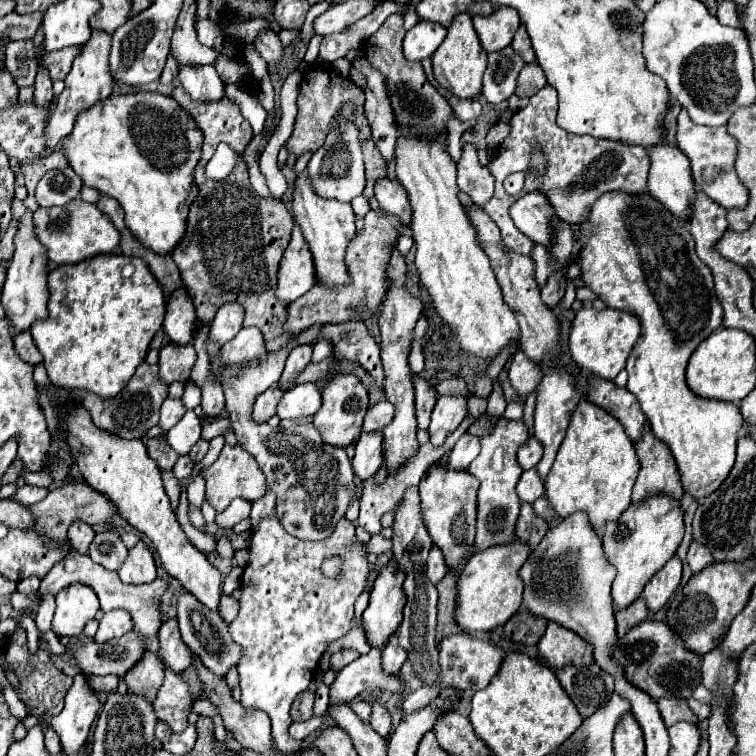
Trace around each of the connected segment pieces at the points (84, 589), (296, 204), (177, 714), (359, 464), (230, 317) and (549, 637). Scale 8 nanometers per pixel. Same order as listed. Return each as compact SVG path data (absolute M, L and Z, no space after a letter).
M72 583L56 595L56 613L52 631L68 637L78 637L84 625L100 609L96 593L84 583Z
M302 171L296 177L296 183L294 183L292 213L294 213L294 221L300 225L300 229L304 233L304 239L308 241L310 251L314 255L318 281L324 281L328 287L348 283L348 273L346 273L346 265L344 265L344 251L346 251L346 245L350 243L352 235L356 233L354 211L350 207L350 203L320 197L314 191L308 173Z
M164 667L164 683L154 699L158 719L168 723L172 733L182 733L188 727L188 715L192 713L194 701L196 699L190 695L190 687L182 679L182 673Z
M362 433L356 443L356 455L352 459L354 473L364 481L374 477L380 465L380 433Z
M228 303L226 307L220 307L214 321L210 323L210 339L218 345L228 343L242 329L242 321L244 321L244 311L238 303Z
M554 621L548 623L546 633L538 641L538 655L548 667L554 667L556 671L568 665L586 667L594 661L592 645Z

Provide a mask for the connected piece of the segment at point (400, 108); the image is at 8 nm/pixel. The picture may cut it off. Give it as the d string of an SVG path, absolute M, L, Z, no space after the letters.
M390 15L384 25L370 35L366 41L364 57L370 61L372 67L380 69L388 81L388 91L390 91L390 101L396 119L402 125L412 127L414 133L436 133L440 139L446 137L446 121L452 115L452 109L448 101L428 83L422 65L416 61L408 61L402 55L402 39L404 39L404 27L402 27L402 15Z

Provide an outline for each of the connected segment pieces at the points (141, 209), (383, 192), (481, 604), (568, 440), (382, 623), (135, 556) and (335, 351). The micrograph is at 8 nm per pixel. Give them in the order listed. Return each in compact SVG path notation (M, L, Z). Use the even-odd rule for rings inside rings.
M146 91L112 95L78 115L74 131L70 137L66 137L62 149L66 151L72 169L82 177L84 185L112 195L122 205L126 227L142 247L152 249L156 255L172 253L172 249L184 237L188 209L198 195L194 167L198 165L202 153L202 131L198 129L196 121L176 103L176 99Z
M380 179L374 185L374 197L380 203L380 207L384 211L390 211L392 215L400 217L406 225L410 223L410 203L408 203L408 195L404 191L404 187L400 187L400 183L396 179Z
M514 539L512 543L488 547L486 551L480 551L470 557L470 561L462 569L456 587L458 595L454 619L458 625L462 625L462 629L486 633L496 629L498 625L504 625L518 611L524 593L524 583L518 571L528 559L528 553L530 553L528 543Z
M582 397L570 415L566 437L548 473L546 497L560 517L568 517L574 511L586 511L592 527L602 537L604 523L618 519L620 513L630 507L638 467L640 463L634 453L634 445L624 433L624 427L620 427L620 421Z
M390 561L374 581L370 603L362 615L366 641L370 647L382 649L388 643L388 637L396 633L402 623L404 575L396 571L396 565Z
M138 541L130 549L128 559L120 567L118 575L120 575L120 579L124 583L130 583L130 585L152 583L156 579L156 563L154 563L154 557L152 557L150 549L142 541Z
M342 323L342 325L322 325L316 341L330 341L332 355L336 359L350 359L360 363L376 381L380 389L384 389L384 369L380 359L380 347L368 333L366 325L356 323Z

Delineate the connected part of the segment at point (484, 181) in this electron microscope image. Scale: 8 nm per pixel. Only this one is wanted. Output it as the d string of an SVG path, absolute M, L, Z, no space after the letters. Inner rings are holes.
M466 143L462 147L462 155L458 161L458 187L466 195L470 195L478 207L482 207L494 193L494 179L478 163L476 147L472 143Z

